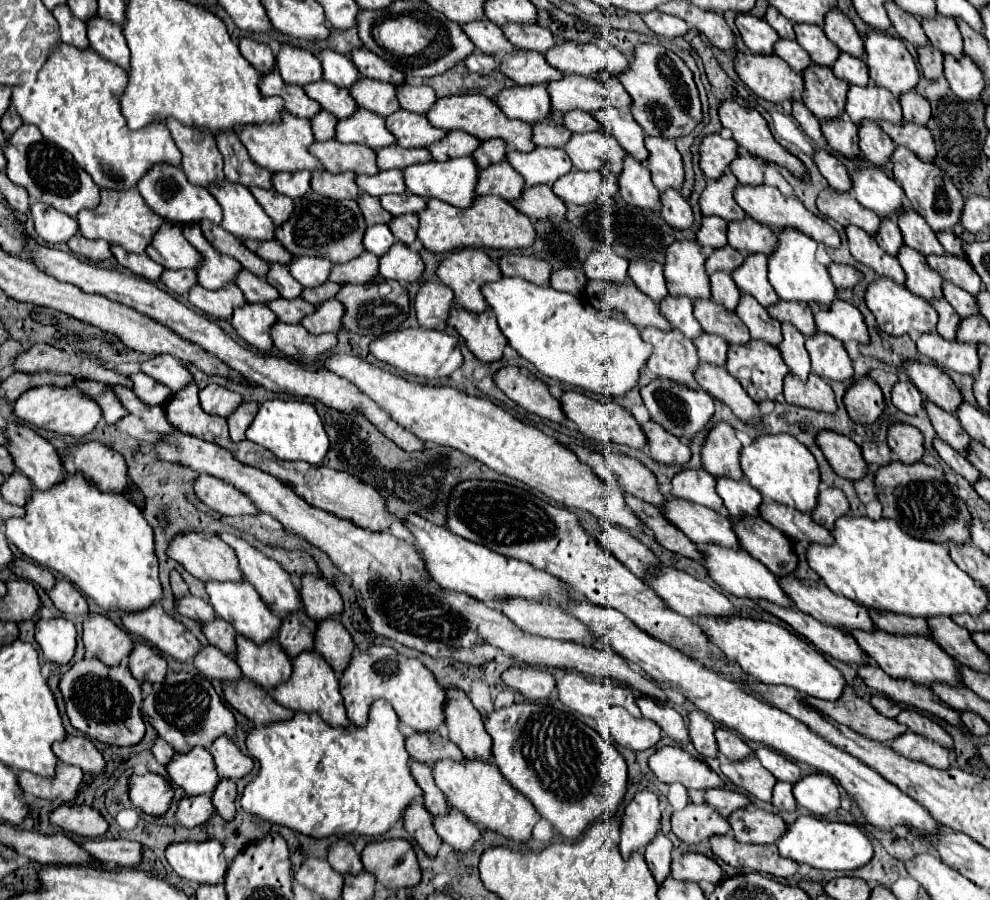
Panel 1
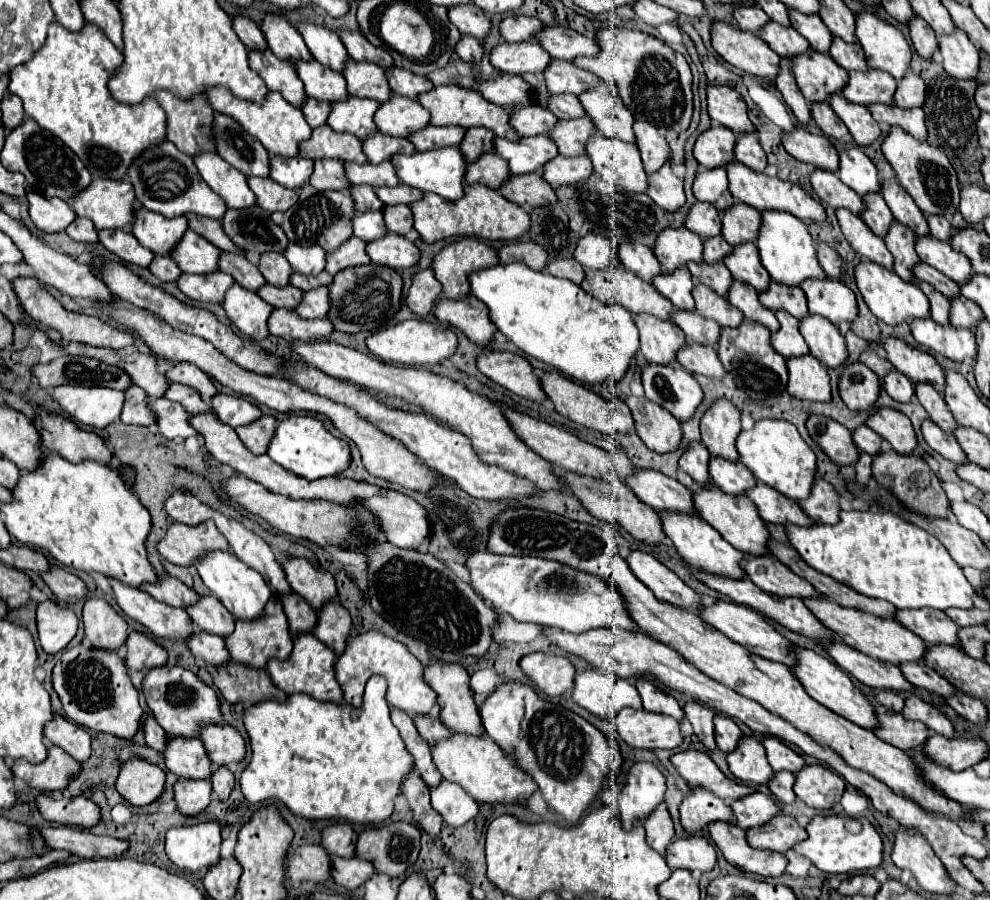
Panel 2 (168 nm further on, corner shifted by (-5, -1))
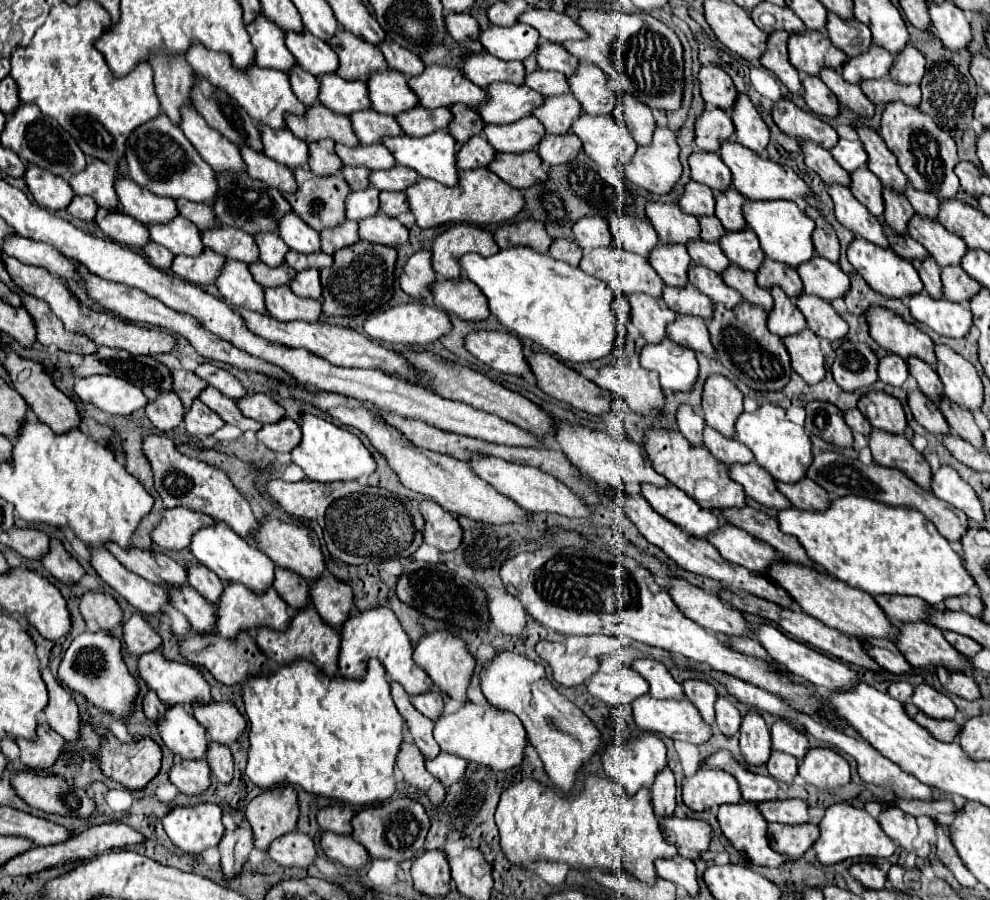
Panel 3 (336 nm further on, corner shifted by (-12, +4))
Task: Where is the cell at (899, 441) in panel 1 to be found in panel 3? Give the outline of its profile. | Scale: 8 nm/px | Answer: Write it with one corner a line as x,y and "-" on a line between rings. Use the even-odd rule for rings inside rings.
876,390
868,392
866,396
860,398
858,410
878,430
884,430
890,434
904,434
908,428
900,400
886,392
876,392

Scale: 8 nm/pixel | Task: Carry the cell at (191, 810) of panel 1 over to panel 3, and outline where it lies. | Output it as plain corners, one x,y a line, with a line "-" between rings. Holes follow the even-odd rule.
178,760
170,770
170,782
188,796
202,794
210,786
210,768
206,760

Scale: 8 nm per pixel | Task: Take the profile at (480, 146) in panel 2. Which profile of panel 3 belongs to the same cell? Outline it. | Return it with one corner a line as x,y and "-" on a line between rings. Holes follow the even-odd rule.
454,104
450,110
454,114
454,120
448,126
448,132
454,136
454,140
460,146
466,144
472,136
482,134
486,124
484,124
484,120
480,120
480,114
476,110
466,108
464,104

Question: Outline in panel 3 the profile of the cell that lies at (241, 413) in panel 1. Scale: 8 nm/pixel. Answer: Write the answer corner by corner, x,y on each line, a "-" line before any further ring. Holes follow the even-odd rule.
282,418
280,422
262,426
256,438
274,452
290,452
300,442
300,426
290,418

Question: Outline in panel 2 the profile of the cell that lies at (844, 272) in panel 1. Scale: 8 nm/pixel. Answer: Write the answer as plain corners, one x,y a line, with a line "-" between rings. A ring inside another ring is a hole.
819,243
817,245
817,259
819,259
819,265
823,267
823,271
827,273
827,277
839,279
841,257
839,257
839,253
835,249
831,249
827,243

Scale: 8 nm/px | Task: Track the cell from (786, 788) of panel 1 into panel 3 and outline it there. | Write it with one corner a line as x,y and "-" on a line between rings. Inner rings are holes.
772,752
766,768
772,778
776,778
784,784
792,784
798,774
798,760
788,754
782,754
782,752

